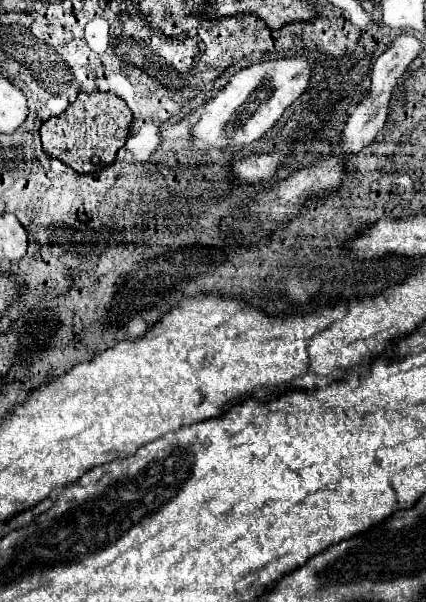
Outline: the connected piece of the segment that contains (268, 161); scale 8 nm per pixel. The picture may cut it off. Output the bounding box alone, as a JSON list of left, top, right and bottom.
[232,151,286,185]

